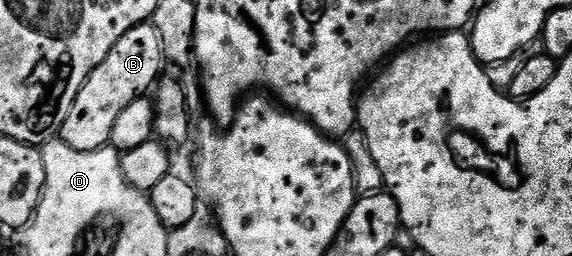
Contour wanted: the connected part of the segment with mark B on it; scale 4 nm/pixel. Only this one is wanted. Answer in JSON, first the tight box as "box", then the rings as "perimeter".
{"box":[57,23,165,151],"perimeter":[[[154,23],[133,27],[121,39],[117,39],[117,47],[101,59],[101,63],[85,79],[81,91],[77,91],[77,99],[73,103],[73,111],[65,115],[65,123],[57,134],[58,140],[69,143],[73,151],[97,151],[108,148],[111,144],[113,126],[121,116],[121,110],[129,107],[133,99],[152,92],[164,72],[165,58],[161,47],[161,35],[157,35]]]}

